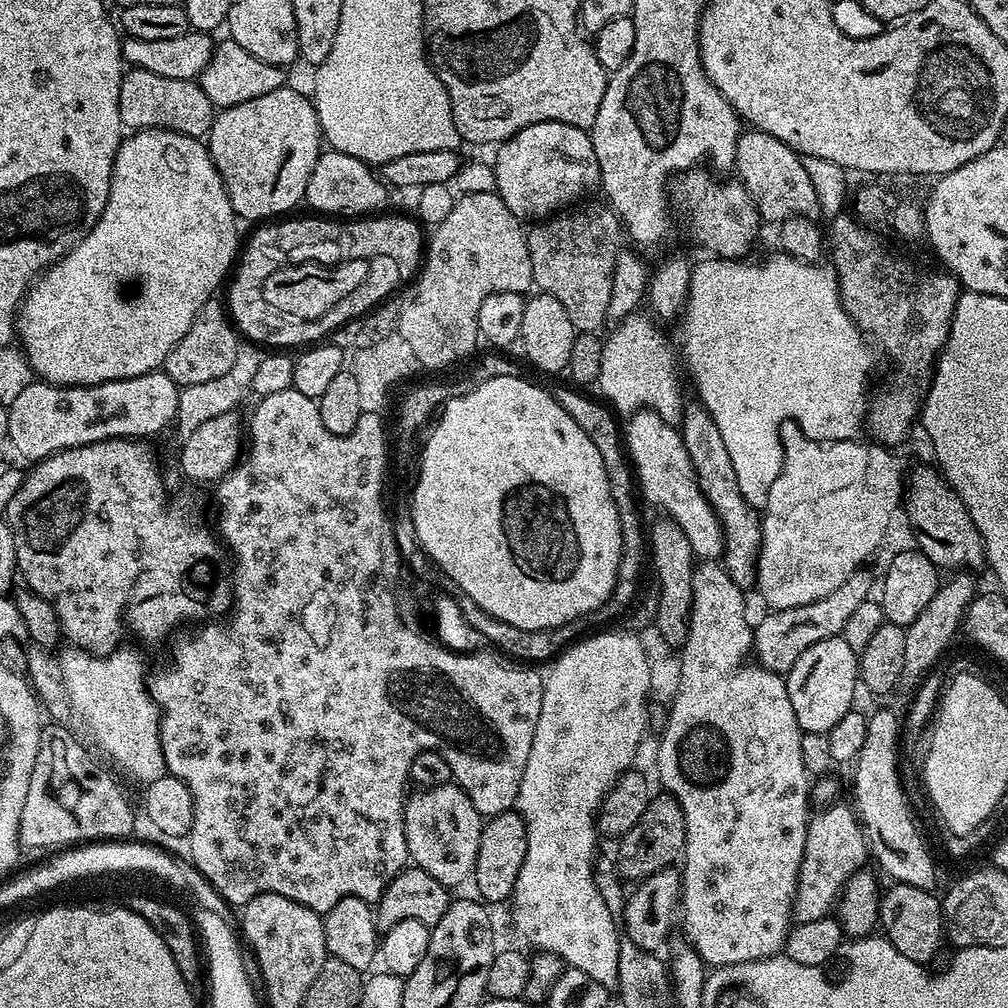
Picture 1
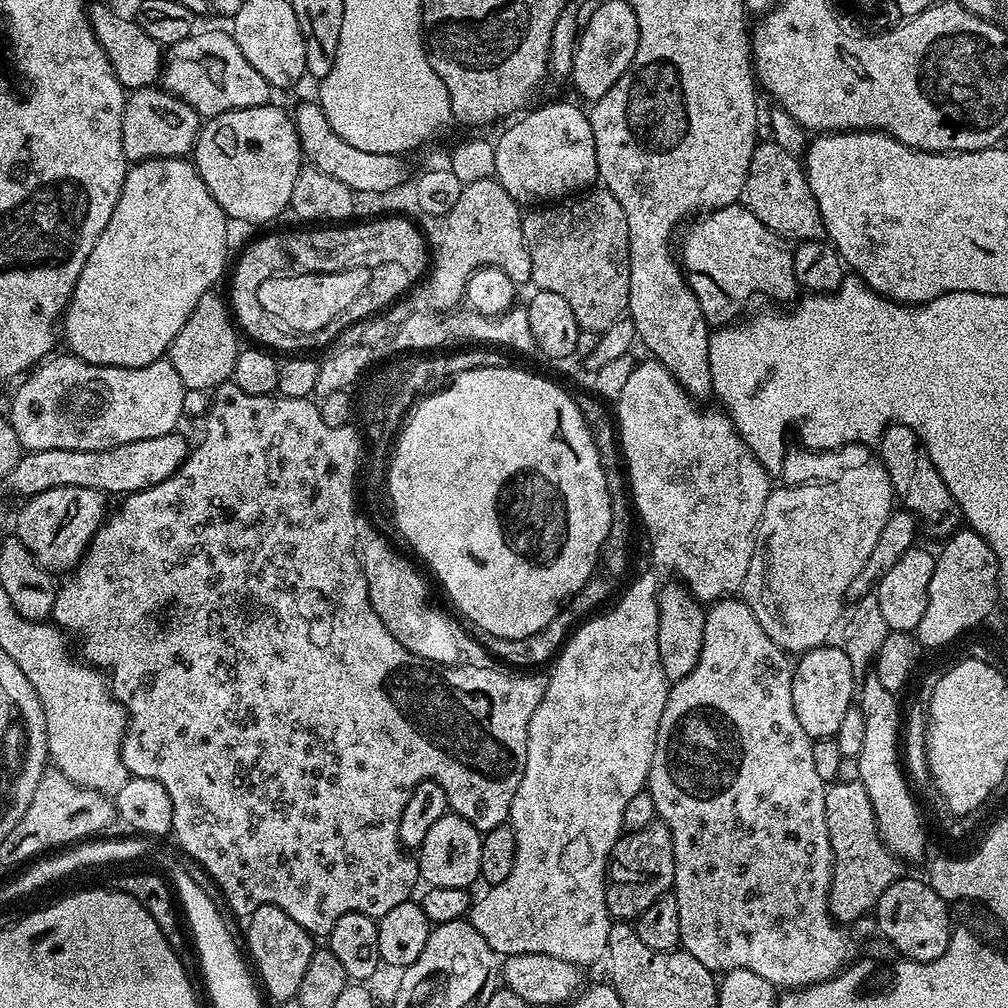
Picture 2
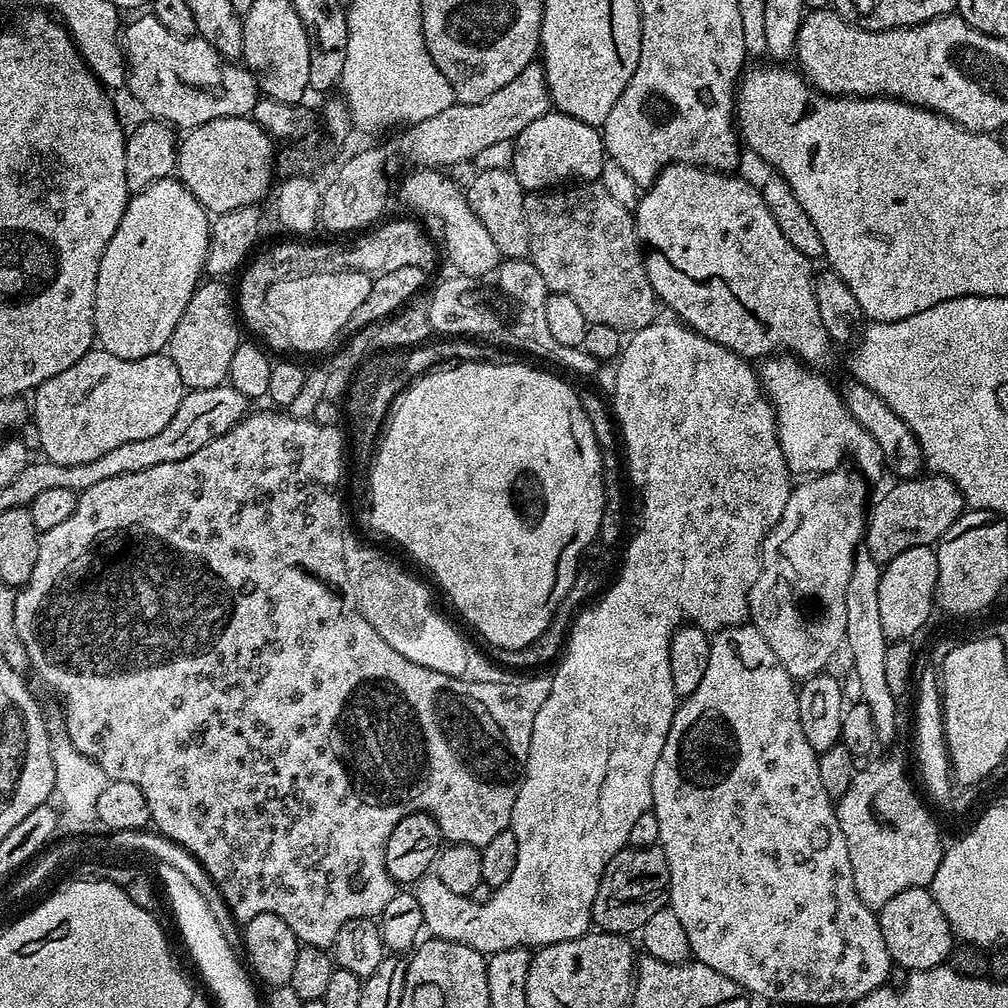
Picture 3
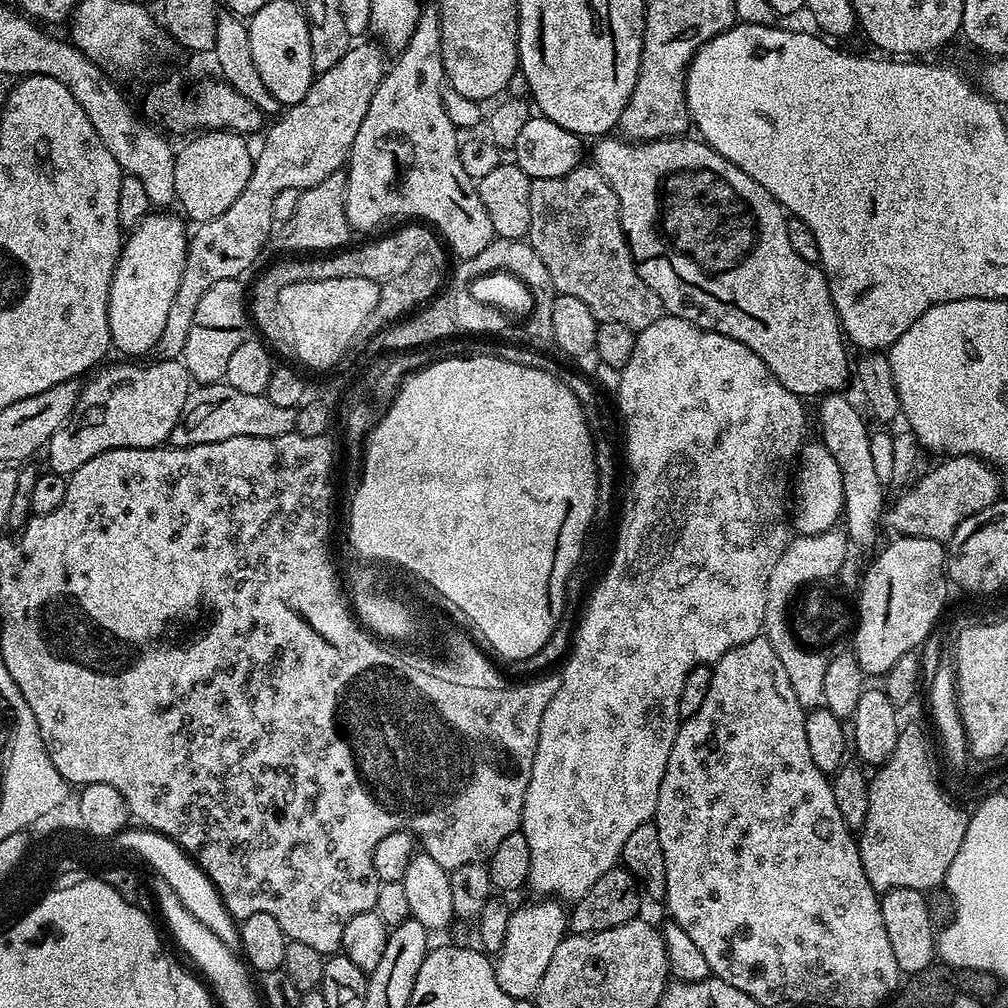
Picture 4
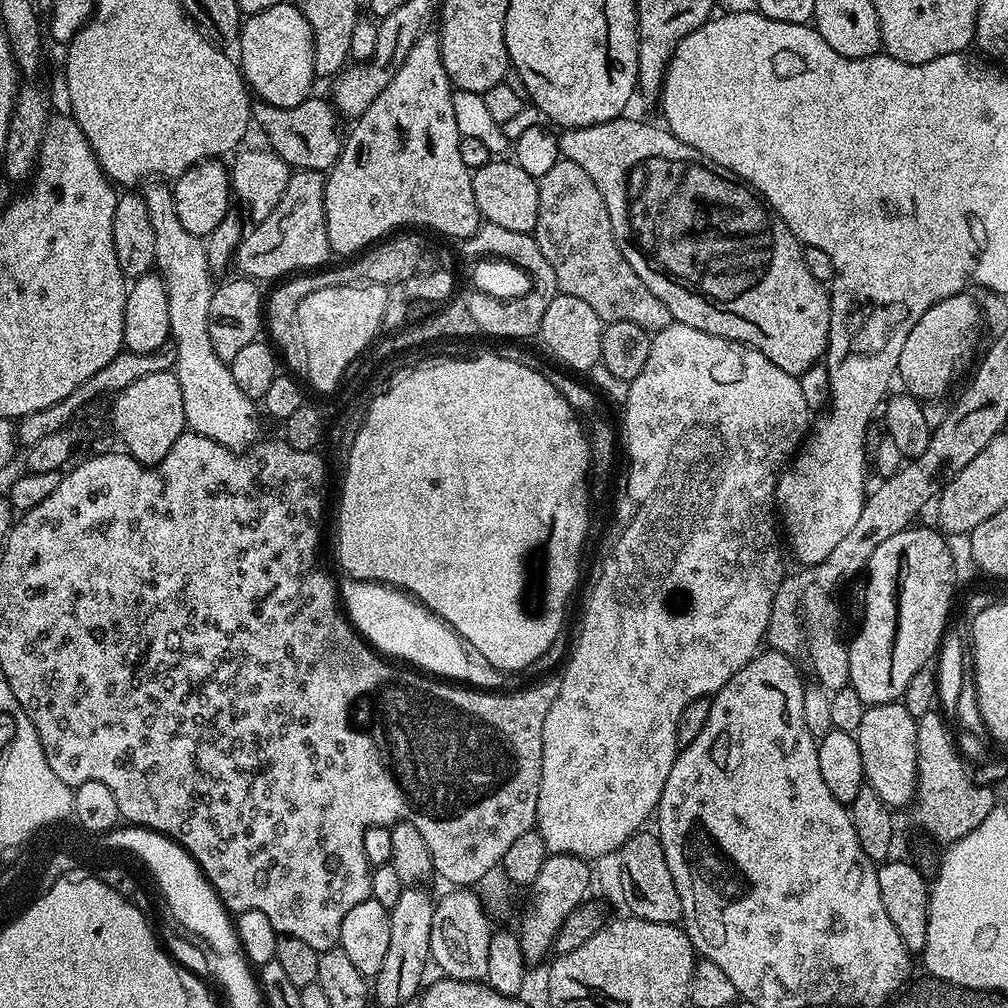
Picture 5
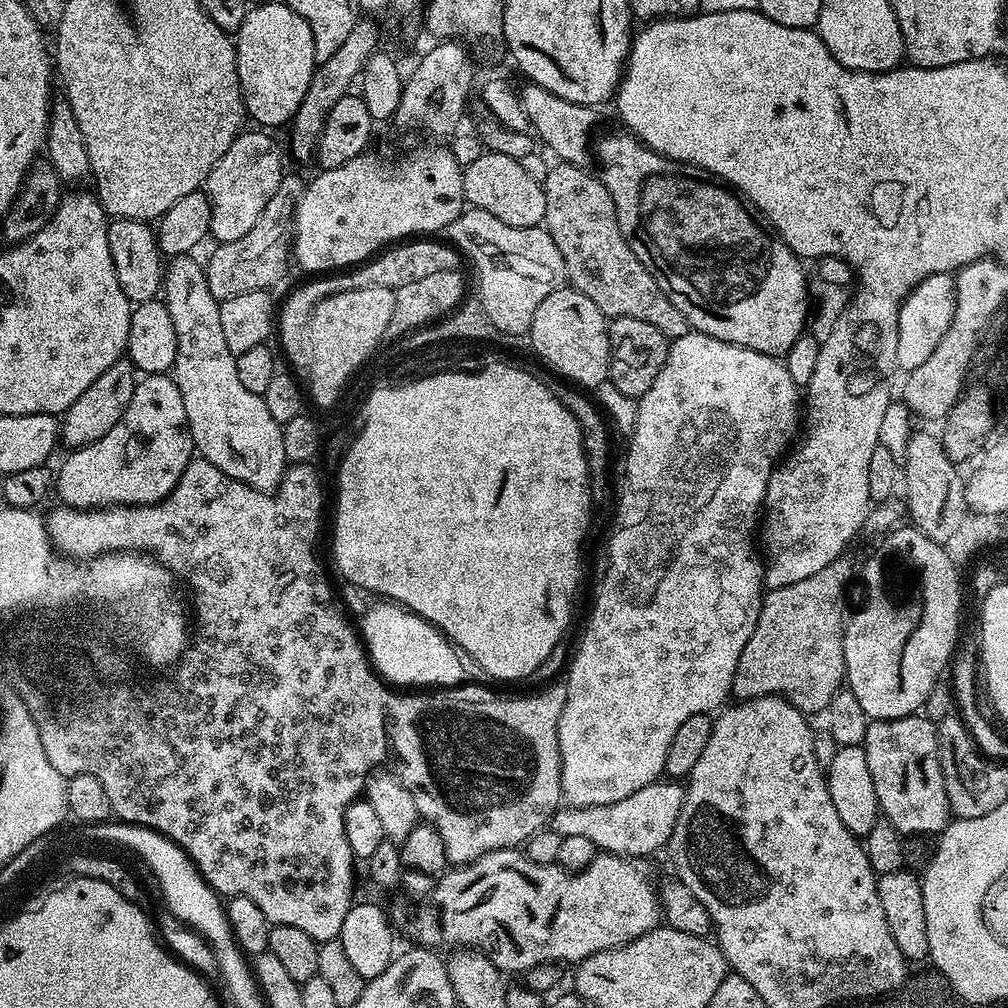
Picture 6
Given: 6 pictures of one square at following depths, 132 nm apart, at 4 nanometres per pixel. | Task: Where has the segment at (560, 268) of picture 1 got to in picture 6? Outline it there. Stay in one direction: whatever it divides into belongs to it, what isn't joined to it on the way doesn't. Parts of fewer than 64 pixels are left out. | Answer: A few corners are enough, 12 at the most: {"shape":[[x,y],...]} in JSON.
{"shape":[[573,164],[542,176],[567,283],[674,341],[686,318],[626,246],[614,198]]}

